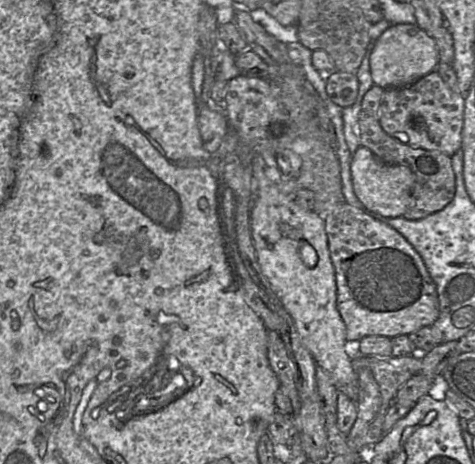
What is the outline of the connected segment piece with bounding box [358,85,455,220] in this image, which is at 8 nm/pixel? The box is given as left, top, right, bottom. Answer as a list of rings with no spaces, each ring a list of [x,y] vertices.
[[[373,85],[363,97],[358,119],[360,146],[369,149],[381,161],[390,165],[407,167],[414,174],[415,183],[409,205],[402,216],[407,220],[419,220],[440,211],[452,201],[455,194],[455,175],[451,158],[441,152],[411,147],[387,135],[378,119],[378,109],[383,93],[384,89]]]

